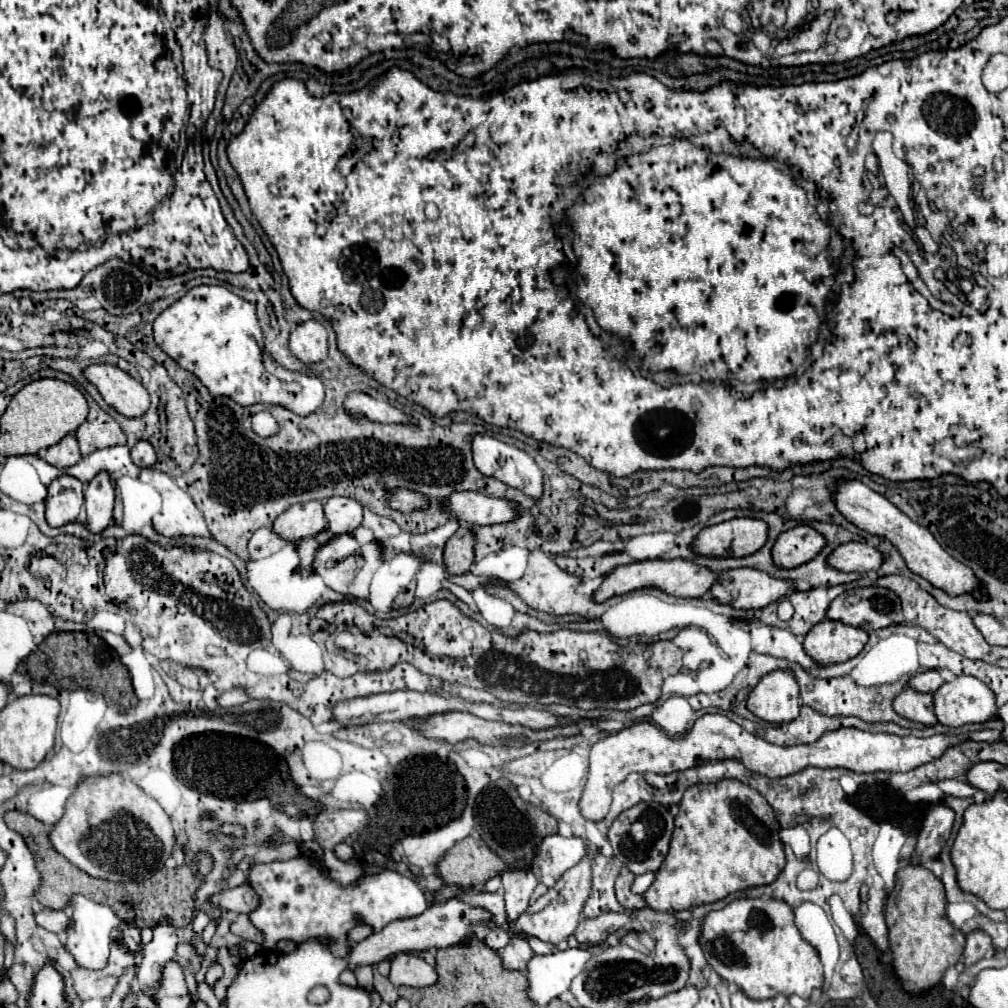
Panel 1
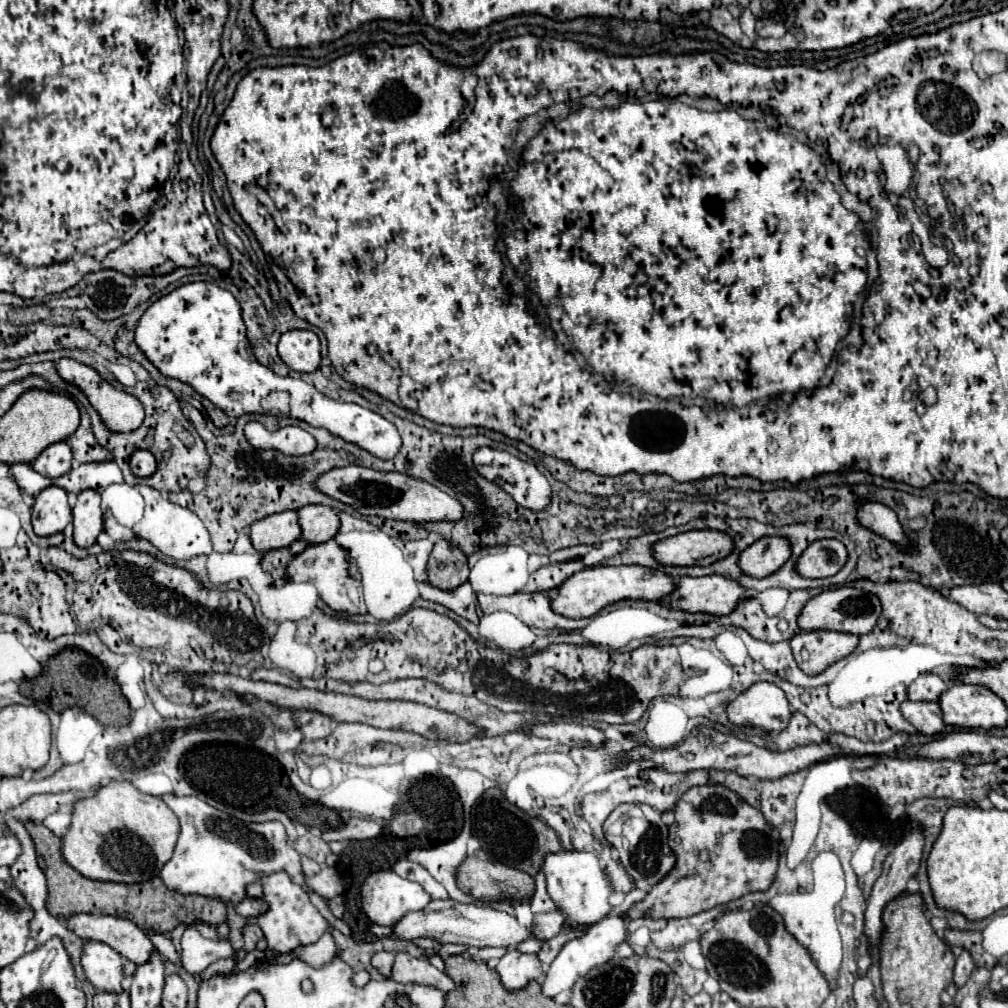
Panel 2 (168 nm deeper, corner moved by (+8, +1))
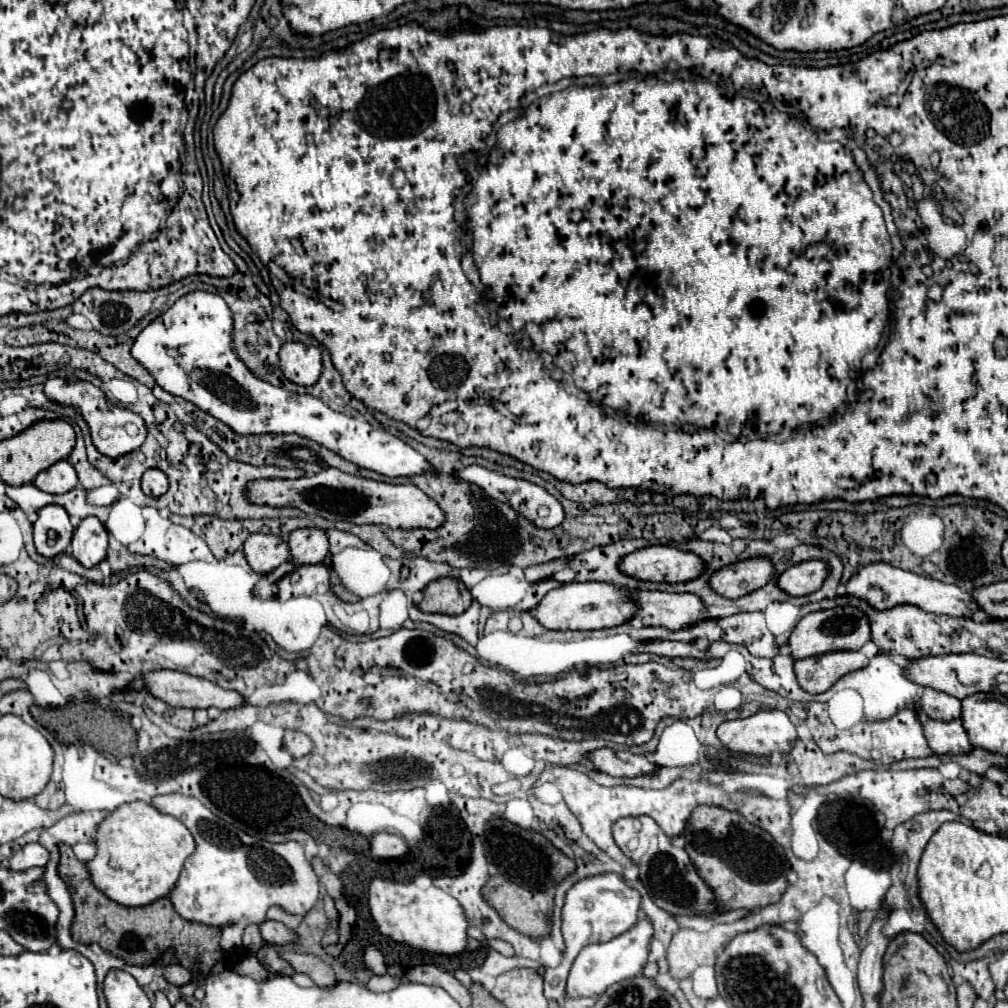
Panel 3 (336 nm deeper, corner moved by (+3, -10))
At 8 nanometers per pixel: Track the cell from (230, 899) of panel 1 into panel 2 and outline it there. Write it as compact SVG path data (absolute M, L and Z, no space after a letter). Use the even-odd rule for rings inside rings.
M246 897L246 899L236 907L236 911L238 911L242 917L248 917L248 919L260 917L266 909L268 909L268 903L266 903L264 899L252 899L252 897Z

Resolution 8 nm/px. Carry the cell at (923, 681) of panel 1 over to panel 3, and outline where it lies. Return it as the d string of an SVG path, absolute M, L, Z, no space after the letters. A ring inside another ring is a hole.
M933 688L923 690L919 706L933 720L955 720L961 714L961 700Z

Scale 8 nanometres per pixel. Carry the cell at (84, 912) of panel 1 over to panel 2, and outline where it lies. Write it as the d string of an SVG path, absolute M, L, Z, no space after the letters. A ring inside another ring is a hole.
M86 941L82 953L82 967L88 981L106 993L124 993L124 957L118 955L112 947L100 941Z

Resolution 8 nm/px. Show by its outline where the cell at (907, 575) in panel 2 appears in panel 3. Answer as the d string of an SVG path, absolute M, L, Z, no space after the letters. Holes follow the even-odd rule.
M875 562L875 564L869 564L869 566L861 568L847 582L847 594L867 600L877 610L893 608L897 604L913 604L913 606L923 608L925 612L947 614L947 616L963 616L963 618L971 618L975 612L981 610L981 606L973 600L971 592L965 592L965 590L961 590L953 584L939 582L931 576L919 576L919 574L905 572L905 570L895 568L887 562Z

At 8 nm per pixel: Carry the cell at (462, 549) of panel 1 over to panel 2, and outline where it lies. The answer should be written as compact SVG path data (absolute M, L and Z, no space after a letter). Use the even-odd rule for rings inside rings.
M438 539L428 561L428 583L452 591L458 585L468 581L468 561L466 555L456 549L454 545L448 545L448 541Z

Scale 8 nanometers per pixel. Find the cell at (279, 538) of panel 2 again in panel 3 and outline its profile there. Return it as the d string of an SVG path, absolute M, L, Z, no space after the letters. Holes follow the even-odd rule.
M251 534L243 544L243 552L251 568L259 574L269 574L289 560L287 540L273 534Z

